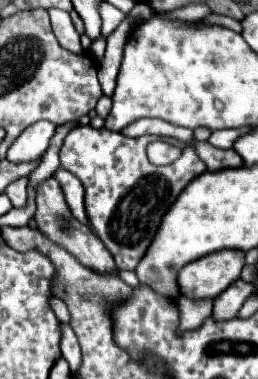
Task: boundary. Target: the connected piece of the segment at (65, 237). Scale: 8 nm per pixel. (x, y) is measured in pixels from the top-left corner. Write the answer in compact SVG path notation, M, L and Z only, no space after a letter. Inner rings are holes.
M53 178L39 186L39 192L37 192L37 218L35 218L35 222L37 222L37 228L43 234L47 234L57 244L63 244L63 248L69 248L69 252L81 264L87 264L89 268L95 268L97 272L111 272L111 270L115 270L115 262L113 262L111 254L107 252L107 248L103 248L99 238L95 238L87 228L83 228L83 224L73 220L71 210L69 210L67 202L65 202L63 190L61 190L59 182L53 180Z

